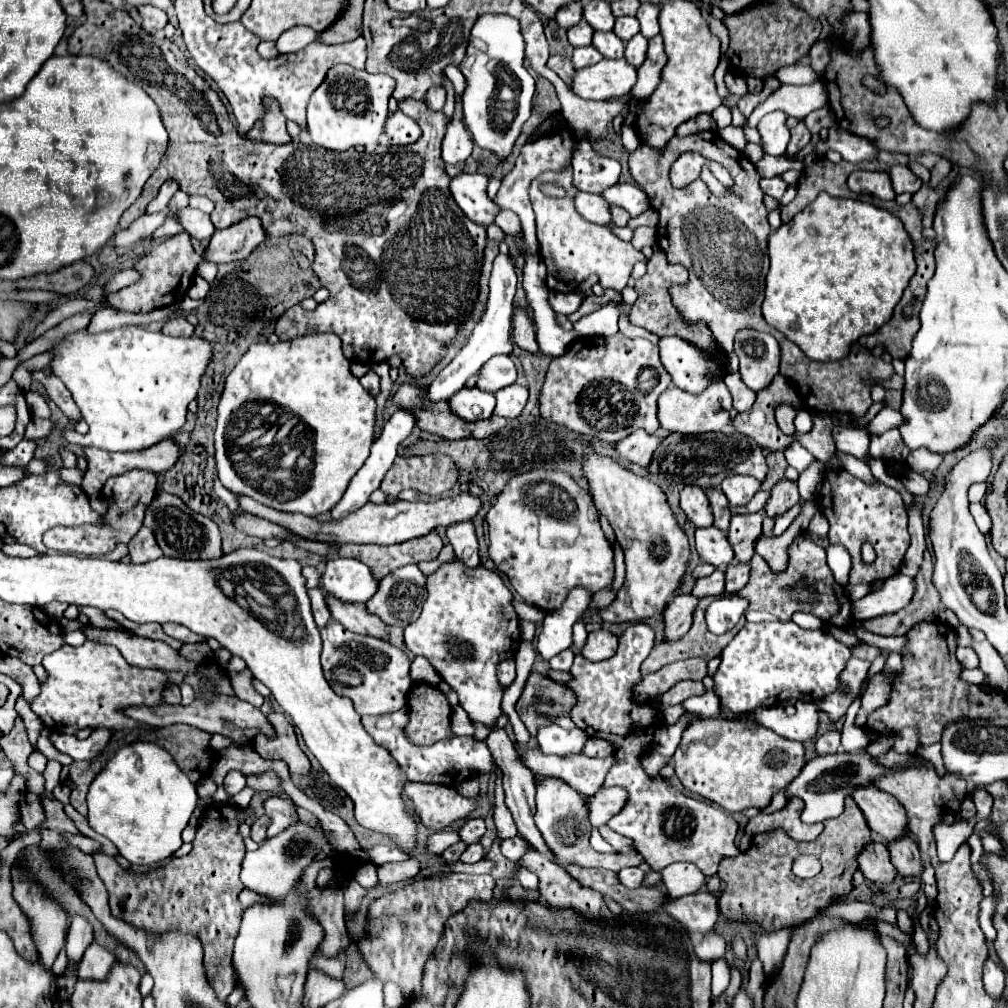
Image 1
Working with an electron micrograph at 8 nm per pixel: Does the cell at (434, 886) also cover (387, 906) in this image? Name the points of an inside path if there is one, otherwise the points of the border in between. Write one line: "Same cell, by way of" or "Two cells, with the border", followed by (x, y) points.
Same cell, by way of (411, 900)

